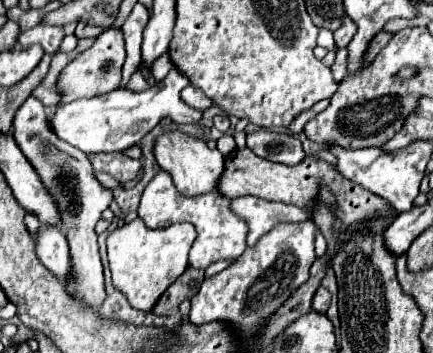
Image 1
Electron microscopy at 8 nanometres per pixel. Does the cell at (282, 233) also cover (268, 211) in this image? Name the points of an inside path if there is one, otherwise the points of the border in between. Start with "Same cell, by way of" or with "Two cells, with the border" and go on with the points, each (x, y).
Two cells, with the border (248, 247), (254, 246), (258, 242), (259, 238), (262, 238), (265, 234), (267, 234), (269, 230), (272, 230), (277, 224), (308, 220), (310, 217)

